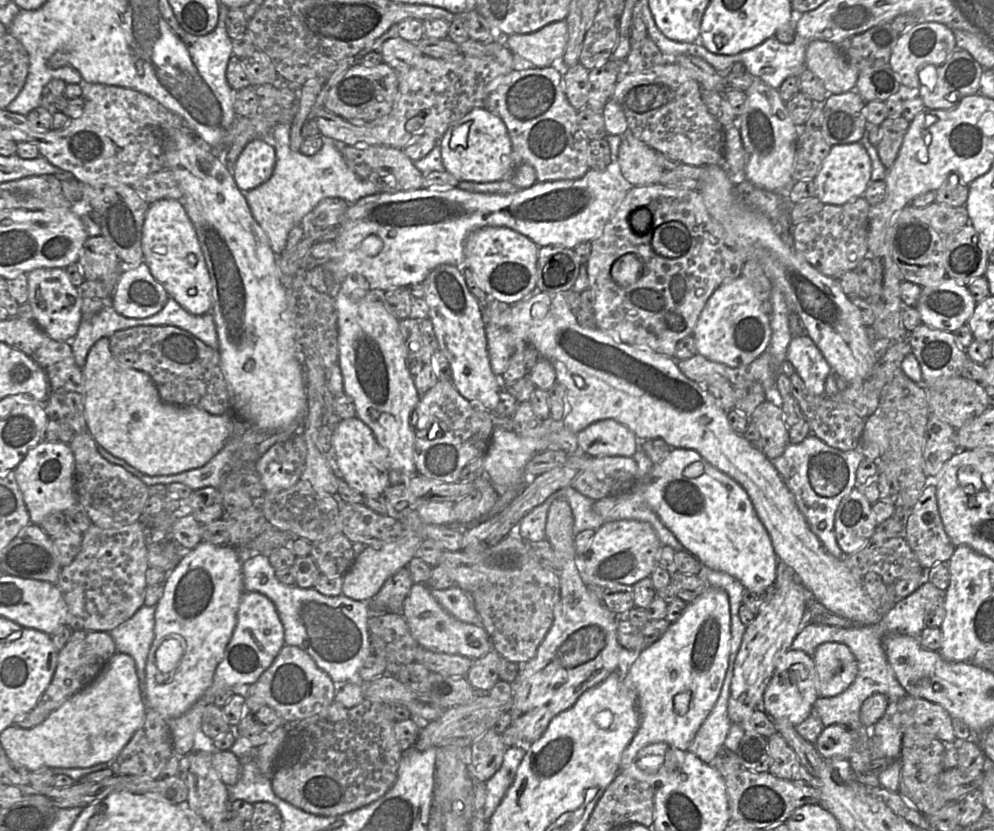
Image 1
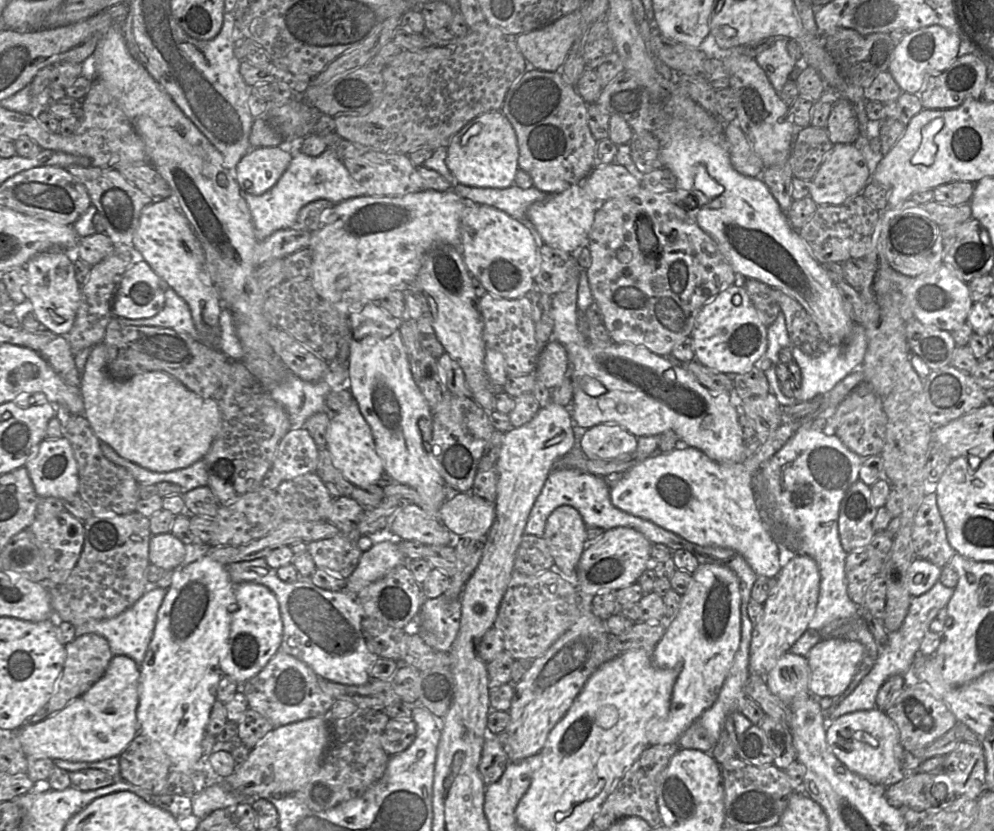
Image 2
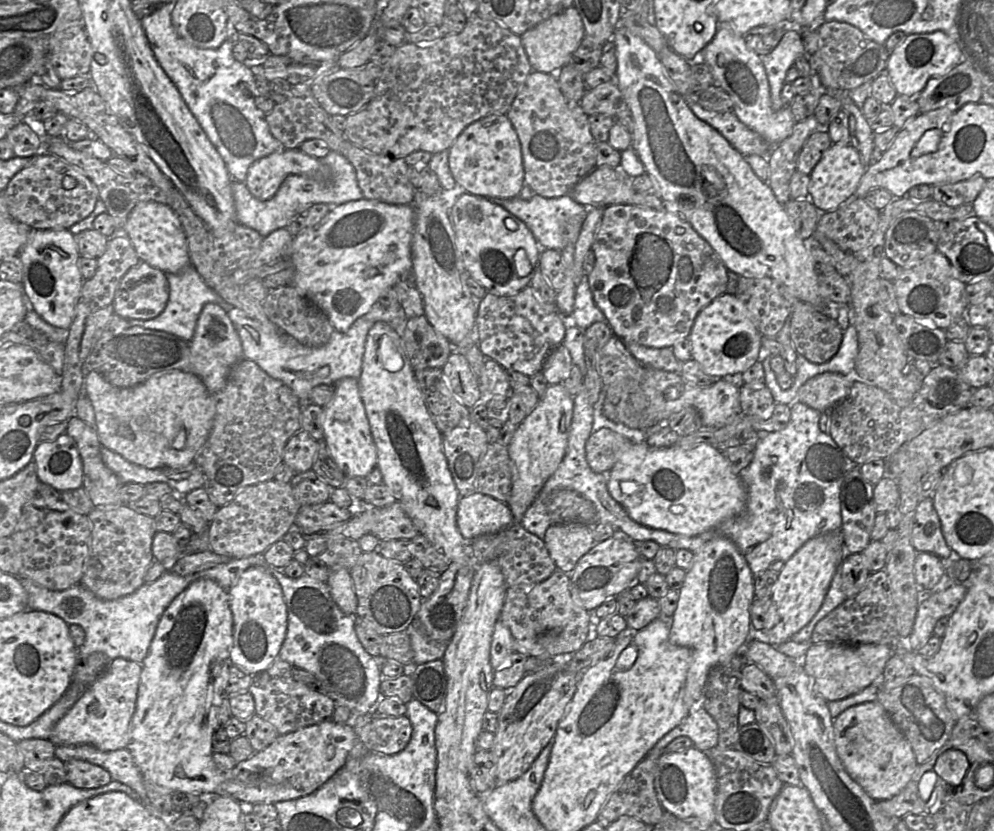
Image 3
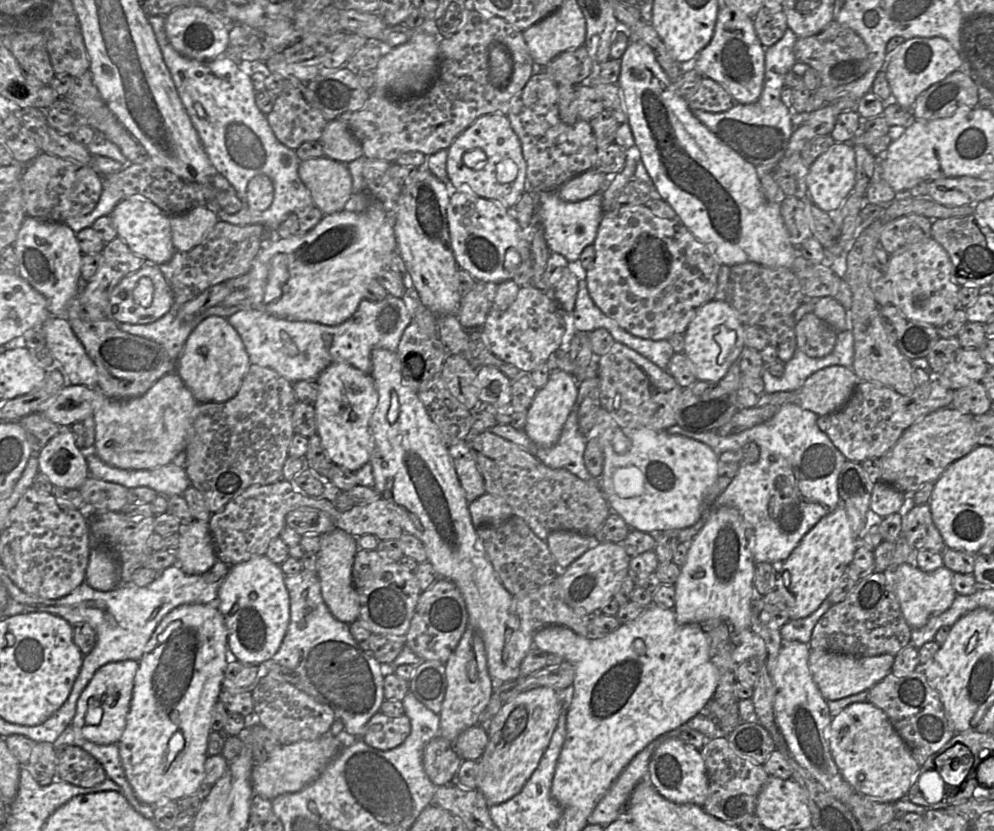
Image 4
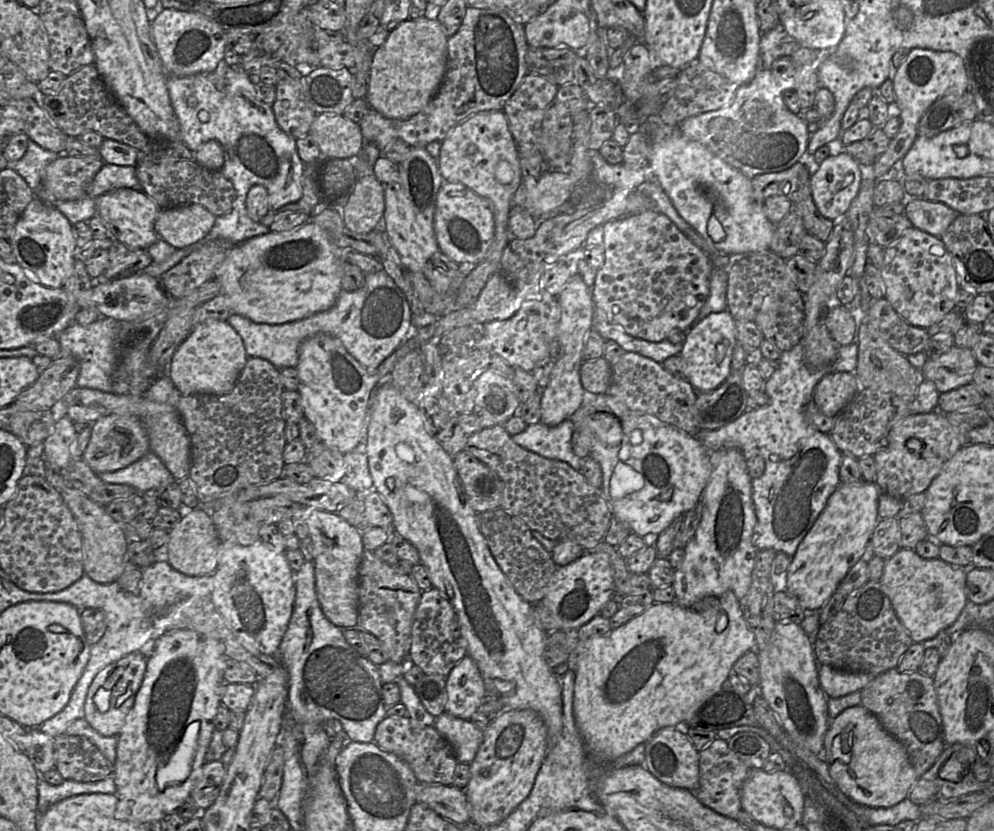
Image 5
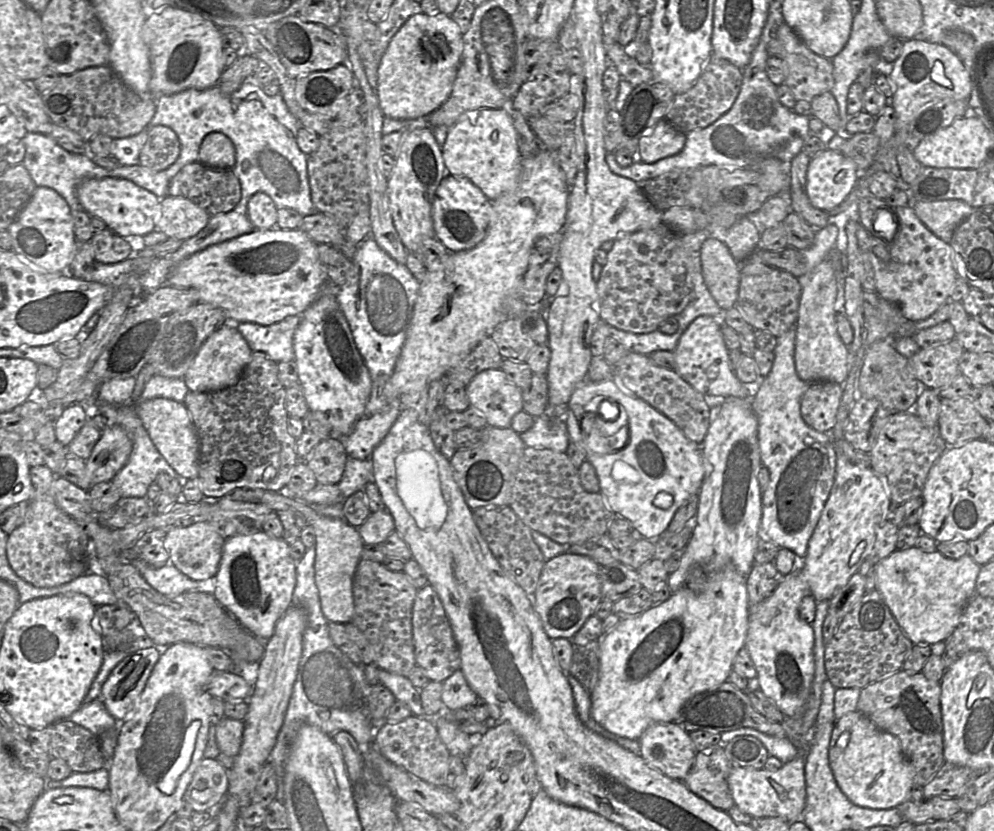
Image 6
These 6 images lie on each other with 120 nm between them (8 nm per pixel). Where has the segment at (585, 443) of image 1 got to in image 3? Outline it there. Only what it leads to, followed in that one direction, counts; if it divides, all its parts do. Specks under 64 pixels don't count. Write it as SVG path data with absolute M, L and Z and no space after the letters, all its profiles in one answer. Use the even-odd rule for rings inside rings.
M602 427L591 433L585 446L586 460L596 473L607 474L631 442L623 435Z

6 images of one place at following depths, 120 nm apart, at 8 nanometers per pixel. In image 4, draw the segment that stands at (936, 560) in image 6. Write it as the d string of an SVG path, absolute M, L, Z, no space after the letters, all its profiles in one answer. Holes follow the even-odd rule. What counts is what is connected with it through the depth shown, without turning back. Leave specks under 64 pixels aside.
M909 563L900 564L895 570L886 570L885 576L898 600L901 612L912 629L927 624L929 619L945 612L953 603L957 593L953 587L954 573L945 566L932 572L924 572Z

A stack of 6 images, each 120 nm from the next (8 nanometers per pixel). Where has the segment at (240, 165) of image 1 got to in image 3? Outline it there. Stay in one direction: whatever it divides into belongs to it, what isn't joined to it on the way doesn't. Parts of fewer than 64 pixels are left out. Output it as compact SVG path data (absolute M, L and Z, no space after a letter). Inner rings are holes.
M285 149L253 162L247 171L245 185L255 198L266 201L276 194L290 174L328 180L331 169L320 159L309 156L299 149Z

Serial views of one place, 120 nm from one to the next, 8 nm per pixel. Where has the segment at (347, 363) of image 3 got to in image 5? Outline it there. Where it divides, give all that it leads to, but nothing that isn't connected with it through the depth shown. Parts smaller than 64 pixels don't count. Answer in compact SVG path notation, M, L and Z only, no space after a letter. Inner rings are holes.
M380 270L367 273L362 288L356 291L342 289L330 309L307 318L284 324L265 324L233 314L227 321L242 338L249 357L263 358L278 369L297 367L302 342L323 333L339 339L369 374L376 374L381 363L405 342L413 325L413 315L405 294L385 270Z

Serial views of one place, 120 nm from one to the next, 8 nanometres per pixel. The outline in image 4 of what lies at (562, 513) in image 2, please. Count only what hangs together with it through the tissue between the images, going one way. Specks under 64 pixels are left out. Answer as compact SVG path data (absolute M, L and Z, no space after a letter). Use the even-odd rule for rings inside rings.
M564 530L550 532L546 543L560 570L600 544L594 537Z

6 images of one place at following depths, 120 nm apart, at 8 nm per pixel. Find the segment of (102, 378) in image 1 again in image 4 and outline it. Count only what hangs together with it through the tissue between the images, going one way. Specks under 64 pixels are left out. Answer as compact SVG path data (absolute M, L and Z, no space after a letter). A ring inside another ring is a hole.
M176 372L157 380L143 395L115 400L98 391L94 399L95 454L121 469L154 469L186 452L193 413L198 402Z

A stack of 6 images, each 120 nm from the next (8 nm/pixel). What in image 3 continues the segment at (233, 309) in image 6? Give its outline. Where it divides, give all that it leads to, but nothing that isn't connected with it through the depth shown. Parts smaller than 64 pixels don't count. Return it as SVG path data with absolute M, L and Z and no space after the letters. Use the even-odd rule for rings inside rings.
M362 198L356 201L349 201L331 208L325 217L315 226L305 229L297 236L293 237L292 243L288 249L288 257L294 267L295 275L292 285L298 292L311 301L316 307L324 312L334 329L338 332L345 333L348 331L353 322L366 314L374 303L378 300L384 290L393 288L393 286L400 280L401 275L412 268L412 252L411 243L413 236L413 229L415 224L415 208L411 204L407 205L393 205L377 200L369 200Z

